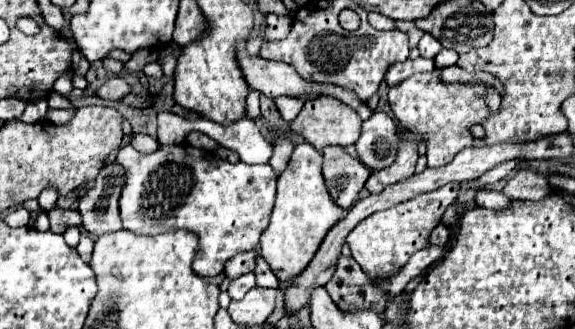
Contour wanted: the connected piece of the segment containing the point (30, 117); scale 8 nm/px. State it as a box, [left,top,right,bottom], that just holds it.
[18,99,48,123]

